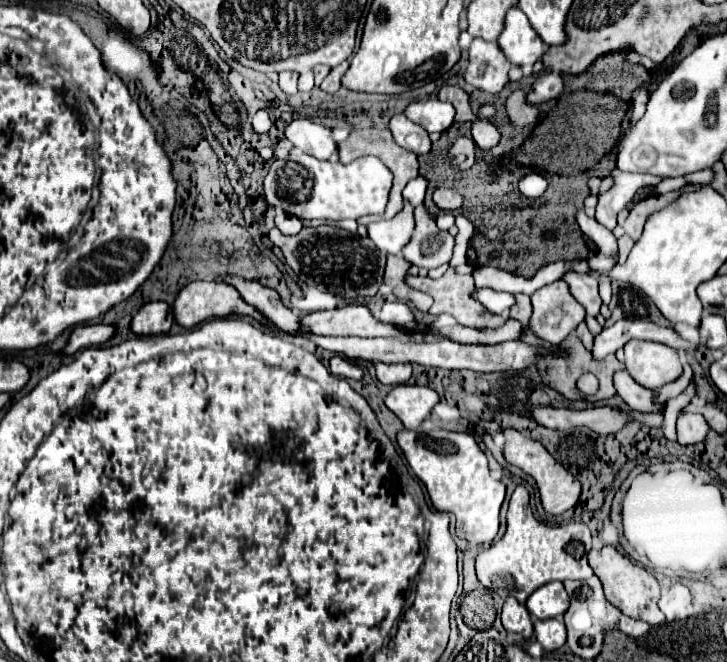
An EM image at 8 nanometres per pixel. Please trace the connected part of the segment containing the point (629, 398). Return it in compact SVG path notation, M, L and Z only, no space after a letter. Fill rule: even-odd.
M619 370L613 374L613 386L617 390L617 394L629 404L631 410L641 410L641 412L659 412L665 406L655 406L653 404L653 396L655 392L649 388L643 388L641 384L637 384L627 370Z

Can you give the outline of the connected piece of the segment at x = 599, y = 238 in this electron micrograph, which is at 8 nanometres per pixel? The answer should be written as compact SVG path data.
M585 212L577 214L577 222L583 234L587 234L595 246L599 248L599 252L603 254L615 254L617 252L617 238L613 236L611 230L603 228L595 218L589 218Z

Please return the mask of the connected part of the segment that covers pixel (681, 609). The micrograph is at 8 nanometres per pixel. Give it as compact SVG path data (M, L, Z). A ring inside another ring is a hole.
M675 584L671 586L659 600L659 608L665 614L669 622L673 620L685 620L689 618L689 608L691 608L691 592L685 584Z

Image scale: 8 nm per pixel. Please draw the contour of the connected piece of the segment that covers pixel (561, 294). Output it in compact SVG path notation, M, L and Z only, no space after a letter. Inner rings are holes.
M563 280L535 290L531 302L531 330L551 344L561 344L585 320L585 308L571 296Z

